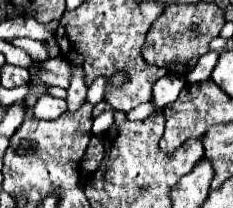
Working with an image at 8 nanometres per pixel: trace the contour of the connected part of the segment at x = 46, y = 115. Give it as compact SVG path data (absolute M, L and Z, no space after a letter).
M41 95L39 101L35 103L33 107L33 115L37 119L45 119L45 121L51 121L51 119L57 119L61 113L65 113L67 107L65 107L65 101L63 99L55 99L51 95Z

